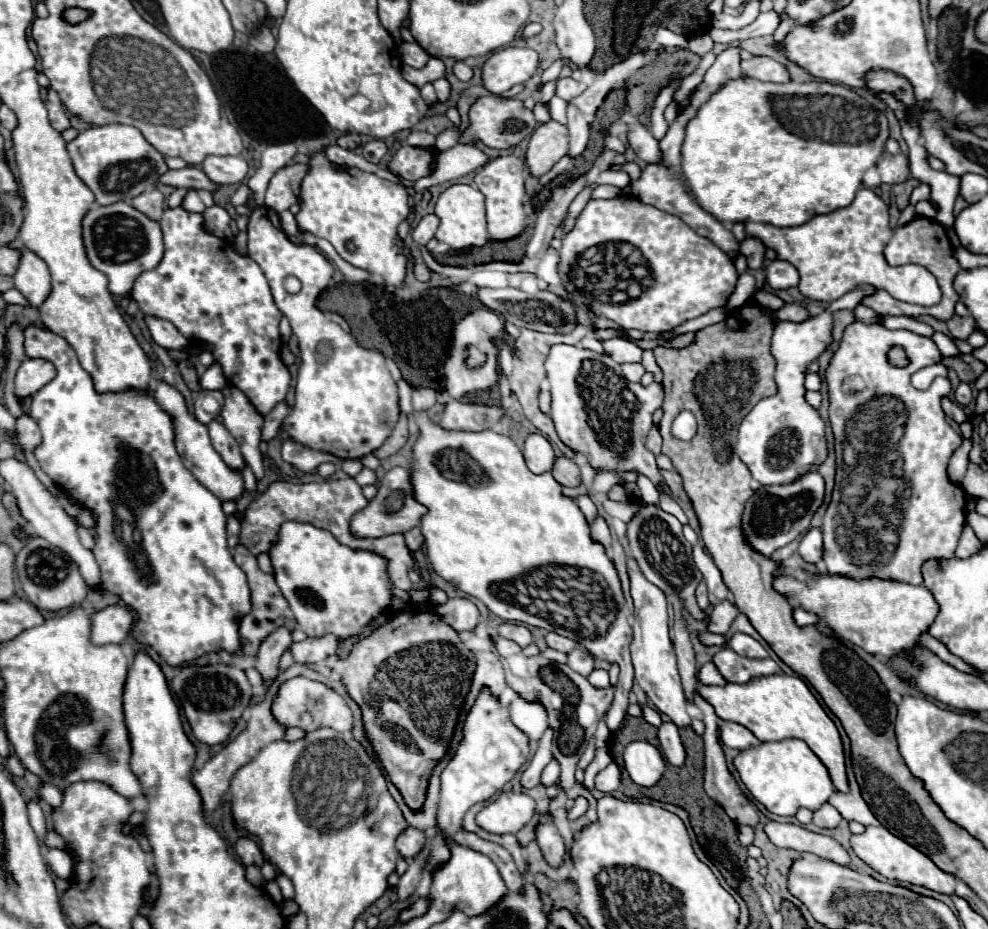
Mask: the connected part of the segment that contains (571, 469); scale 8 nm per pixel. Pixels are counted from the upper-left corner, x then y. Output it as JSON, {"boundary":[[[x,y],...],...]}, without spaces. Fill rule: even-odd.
{"boundary":[[[556,458],[552,476],[560,486],[578,486],[580,484],[580,470],[578,466],[568,458]]]}

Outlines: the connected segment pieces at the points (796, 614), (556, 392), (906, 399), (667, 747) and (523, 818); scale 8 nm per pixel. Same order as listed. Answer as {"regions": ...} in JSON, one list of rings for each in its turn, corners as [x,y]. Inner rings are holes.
{"regions":[[[[794,608],[794,610],[792,610],[792,618],[794,618],[794,622],[796,622],[798,626],[810,626],[810,624],[816,624],[816,622],[818,622],[816,616],[812,616],[810,612],[804,612],[802,608]]],[[[556,344],[550,350],[546,360],[546,376],[550,382],[552,408],[550,418],[554,422],[558,438],[574,452],[582,454],[586,462],[598,472],[640,472],[646,474],[652,482],[662,482],[660,468],[656,466],[656,456],[646,448],[646,436],[652,428],[652,414],[662,406],[662,386],[652,382],[650,386],[640,386],[624,380],[620,376],[620,364],[616,364],[606,354],[596,354],[592,350],[582,350],[576,346]]],[[[852,322],[850,326],[846,326],[844,330],[844,338],[838,344],[838,350],[832,354],[830,364],[826,368],[826,386],[828,386],[828,398],[830,398],[830,406],[828,406],[828,418],[830,418],[830,426],[834,432],[834,448],[836,448],[836,484],[834,484],[834,492],[832,492],[832,502],[824,514],[824,524],[822,524],[822,532],[824,532],[824,562],[828,572],[832,574],[844,574],[844,576],[856,576],[856,578],[864,578],[864,576],[888,576],[890,580],[900,580],[906,584],[922,584],[922,564],[928,558],[954,558],[964,522],[966,522],[966,496],[964,490],[950,484],[948,476],[946,476],[946,466],[948,460],[952,456],[952,452],[962,444],[962,436],[954,432],[954,428],[946,422],[946,414],[940,406],[940,398],[946,396],[950,392],[950,380],[948,378],[934,378],[934,382],[930,384],[928,390],[916,390],[910,382],[912,374],[932,366],[936,362],[942,360],[940,350],[936,348],[936,344],[932,342],[932,338],[928,336],[920,336],[914,334],[910,330],[886,330],[880,324],[866,324],[866,322]],[[898,344],[904,346],[910,358],[910,364],[906,368],[896,368],[888,364],[888,350]],[[890,426],[902,426],[904,432],[900,436],[894,438]]],[[[666,720],[658,728],[658,740],[660,740],[660,746],[662,746],[666,760],[672,766],[682,766],[686,756],[684,756],[684,746],[680,742],[680,730],[672,722]]],[[[502,792],[478,812],[476,824],[490,834],[518,832],[536,812],[536,802],[526,792]]]]}

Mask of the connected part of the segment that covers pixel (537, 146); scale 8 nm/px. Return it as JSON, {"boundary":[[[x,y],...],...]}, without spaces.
{"boundary":[[[556,120],[540,124],[530,136],[526,150],[526,164],[530,172],[540,178],[546,174],[568,150],[568,128]]]}

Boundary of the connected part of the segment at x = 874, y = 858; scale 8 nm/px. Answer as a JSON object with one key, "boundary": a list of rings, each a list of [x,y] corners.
{"boundary":[[[866,826],[866,830],[860,836],[850,838],[850,846],[862,862],[866,862],[880,876],[884,876],[892,882],[900,882],[904,886],[922,886],[922,888],[928,888],[932,892],[946,894],[946,896],[952,896],[956,890],[956,878],[954,876],[940,872],[932,864],[932,860],[928,860],[922,852],[918,852],[916,848],[906,844],[898,836],[892,836],[884,826]]]}

